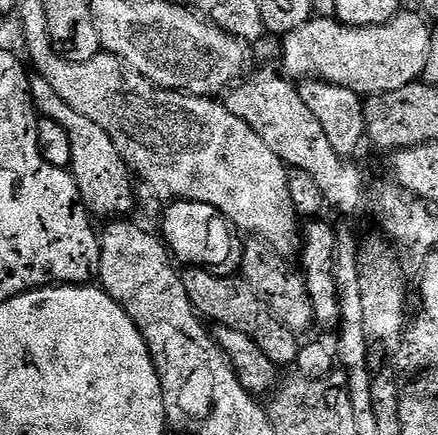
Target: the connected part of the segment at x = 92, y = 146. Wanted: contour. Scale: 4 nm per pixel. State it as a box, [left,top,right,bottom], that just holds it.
[29,77,135,217]

